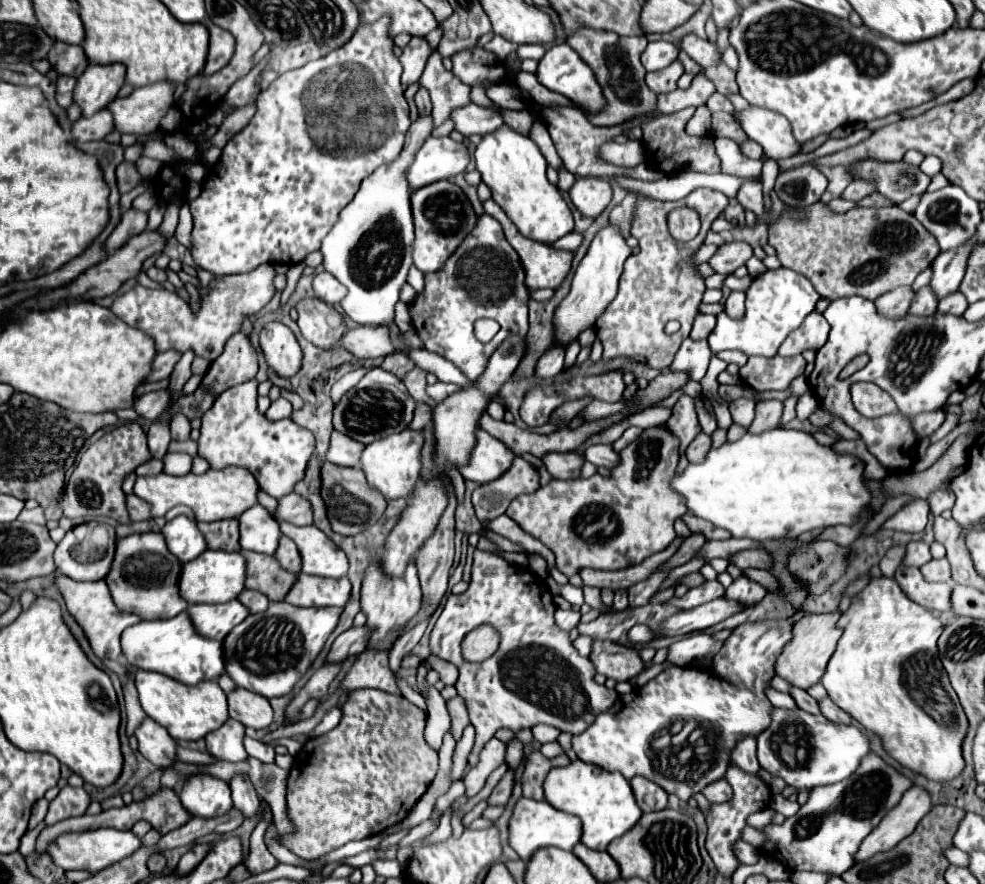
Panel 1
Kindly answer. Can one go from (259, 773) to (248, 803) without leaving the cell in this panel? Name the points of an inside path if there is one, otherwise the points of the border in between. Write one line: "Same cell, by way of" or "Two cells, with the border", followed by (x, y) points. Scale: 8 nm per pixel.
Two cells, with the border (228, 782), (234, 774), (246, 773), (250, 777), (260, 799)

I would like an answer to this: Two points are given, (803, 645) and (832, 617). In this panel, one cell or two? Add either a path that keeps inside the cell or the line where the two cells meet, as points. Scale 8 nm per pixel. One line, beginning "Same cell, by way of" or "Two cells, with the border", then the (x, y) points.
Same cell, by way of (817, 632)

